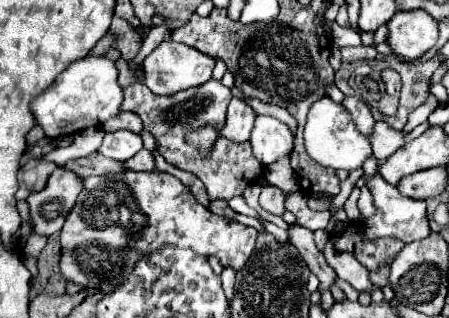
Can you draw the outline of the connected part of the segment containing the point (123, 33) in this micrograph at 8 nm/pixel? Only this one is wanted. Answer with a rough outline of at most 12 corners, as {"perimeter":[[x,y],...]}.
{"perimeter":[[113,16],[111,32],[125,60],[139,54],[149,34],[141,26]]}

